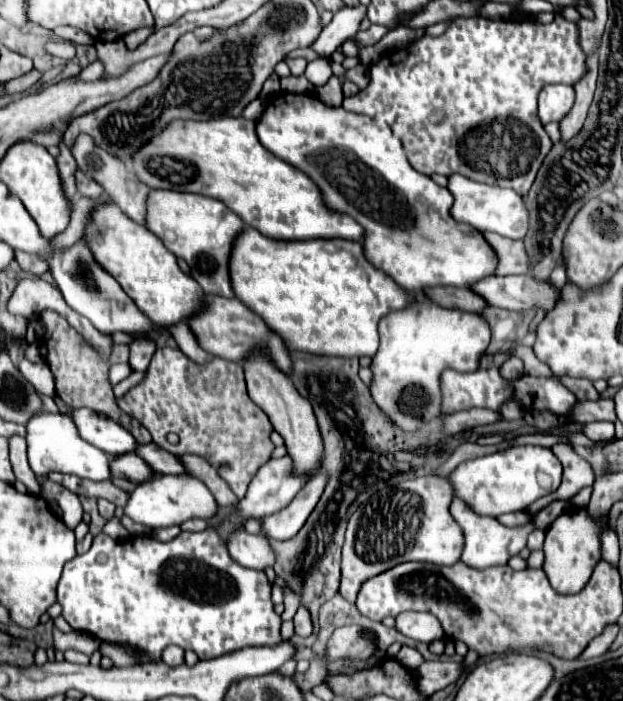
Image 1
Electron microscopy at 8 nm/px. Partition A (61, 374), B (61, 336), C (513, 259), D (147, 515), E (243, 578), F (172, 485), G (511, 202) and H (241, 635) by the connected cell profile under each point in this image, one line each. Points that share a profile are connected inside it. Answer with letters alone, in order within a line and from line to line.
A B
C
D F
E H
G

